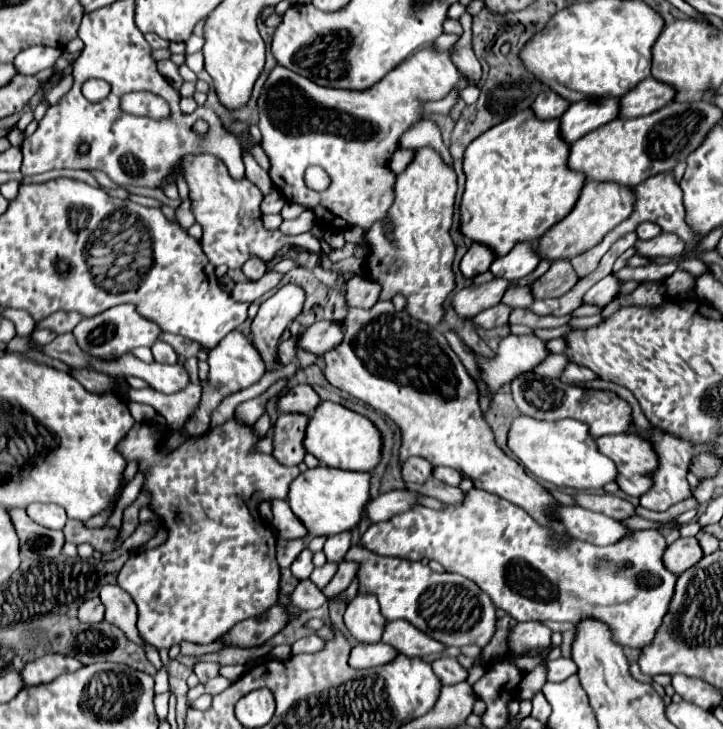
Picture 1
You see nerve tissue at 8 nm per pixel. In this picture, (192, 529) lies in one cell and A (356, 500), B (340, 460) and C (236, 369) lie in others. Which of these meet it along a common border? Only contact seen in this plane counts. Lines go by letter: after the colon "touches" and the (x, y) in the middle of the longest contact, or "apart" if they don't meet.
A: touches (289, 485)
B: apart
C: touches (199, 435)

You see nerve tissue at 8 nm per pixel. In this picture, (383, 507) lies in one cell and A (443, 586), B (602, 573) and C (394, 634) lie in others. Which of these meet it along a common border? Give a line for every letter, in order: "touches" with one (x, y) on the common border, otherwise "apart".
A: apart
B: touches (393, 516)
C: apart

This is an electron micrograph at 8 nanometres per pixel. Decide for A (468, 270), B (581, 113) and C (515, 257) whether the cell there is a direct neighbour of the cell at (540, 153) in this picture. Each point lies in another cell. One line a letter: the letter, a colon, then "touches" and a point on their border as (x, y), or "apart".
A: touches (486, 246)
B: touches (559, 133)
C: touches (513, 247)

